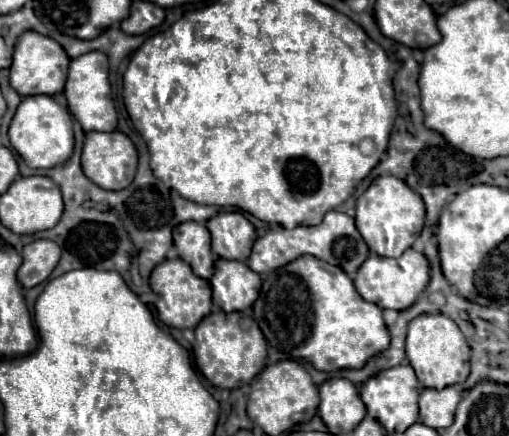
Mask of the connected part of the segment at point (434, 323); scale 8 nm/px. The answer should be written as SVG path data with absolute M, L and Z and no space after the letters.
M441 313L435 315L419 315L409 323L407 329L407 359L411 367L417 373L417 379L423 383L423 387L443 389L447 385L465 383L469 377L469 355L471 349L457 327L457 323Z

